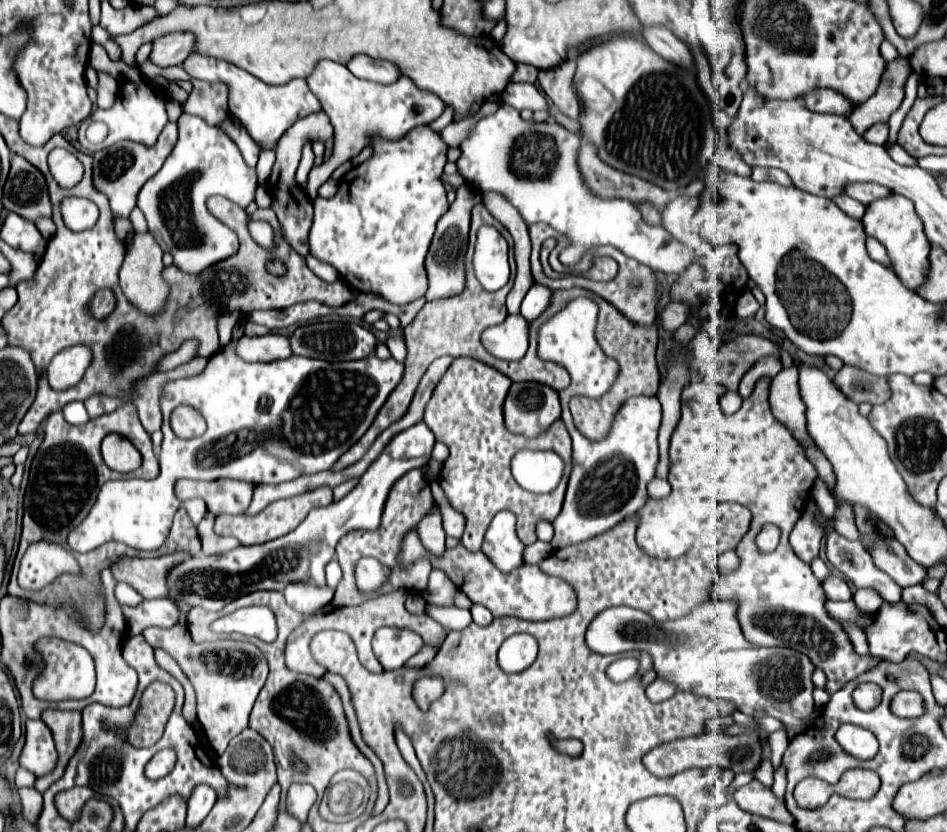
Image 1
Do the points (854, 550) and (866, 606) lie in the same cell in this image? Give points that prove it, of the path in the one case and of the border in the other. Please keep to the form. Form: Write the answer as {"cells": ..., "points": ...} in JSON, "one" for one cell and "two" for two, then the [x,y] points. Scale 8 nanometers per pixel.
{"cells":"two","points":[[858,589],[866,587],[874,588],[881,595],[882,599],[884,599],[885,602]]}

